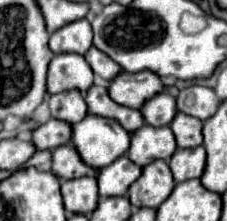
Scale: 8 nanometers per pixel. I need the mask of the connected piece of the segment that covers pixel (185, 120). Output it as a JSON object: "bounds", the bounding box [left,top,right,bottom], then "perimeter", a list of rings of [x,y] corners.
{"bounds":[170,112,202,148],"perimeter":[[[178,112],[170,122],[170,130],[174,132],[178,148],[196,148],[202,144],[202,122],[198,118]]]}

